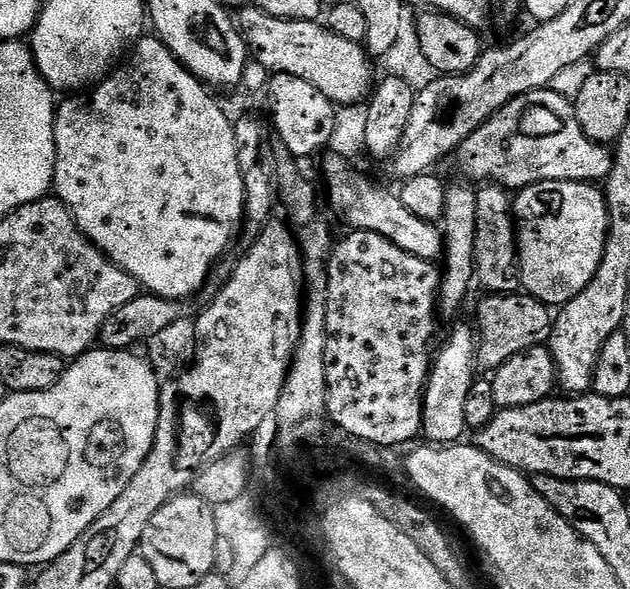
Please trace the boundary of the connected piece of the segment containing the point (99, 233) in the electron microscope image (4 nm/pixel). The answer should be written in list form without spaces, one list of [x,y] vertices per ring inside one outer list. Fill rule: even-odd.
[[[155,35],[141,36],[127,57],[128,62],[125,65],[117,64],[99,83],[93,84],[87,91],[65,96],[68,98],[64,102],[61,100],[55,106],[53,131],[56,144],[56,162],[54,163],[52,189],[62,204],[72,210],[76,226],[112,262],[125,269],[130,275],[134,275],[136,282],[149,294],[169,297],[172,300],[188,299],[191,293],[198,293],[204,287],[209,273],[223,258],[220,256],[227,251],[232,236],[235,235],[236,229],[238,233],[244,219],[244,180],[242,179],[242,171],[238,171],[238,147],[234,147],[236,126],[233,118],[231,116],[228,118],[224,114],[223,107],[208,94],[211,93],[209,86],[205,85],[203,81],[199,81],[165,47],[159,37]]]

